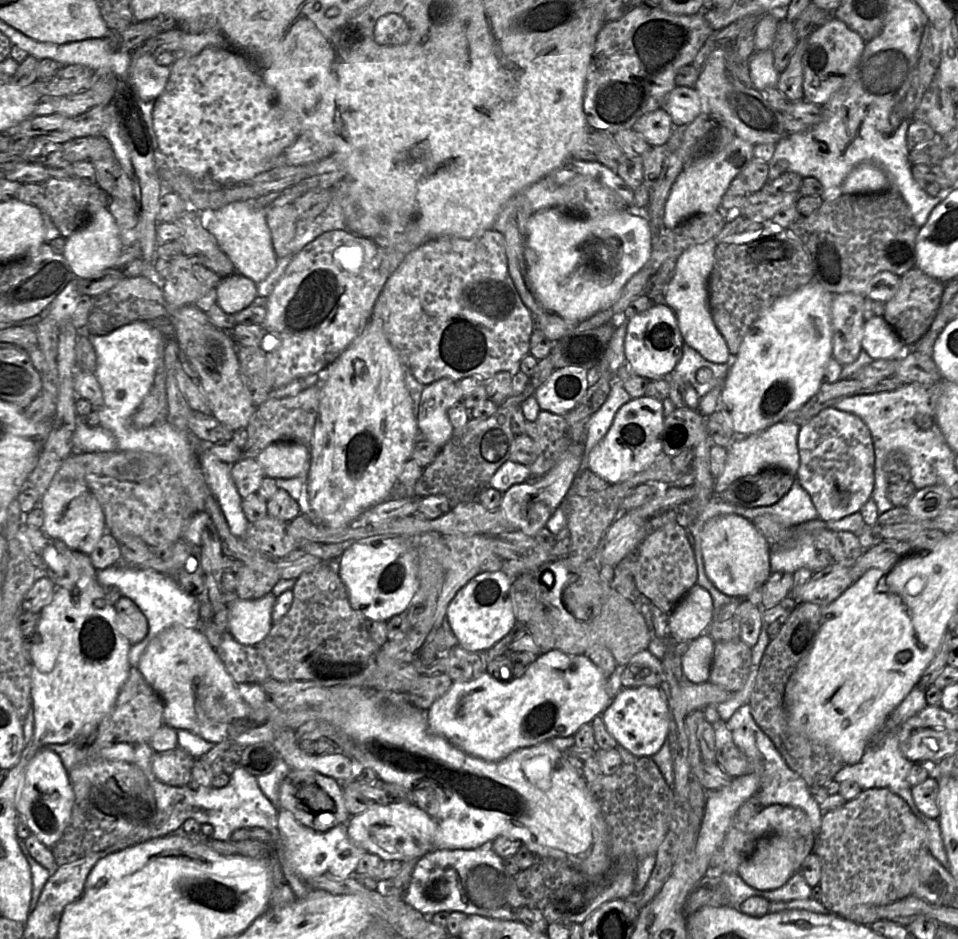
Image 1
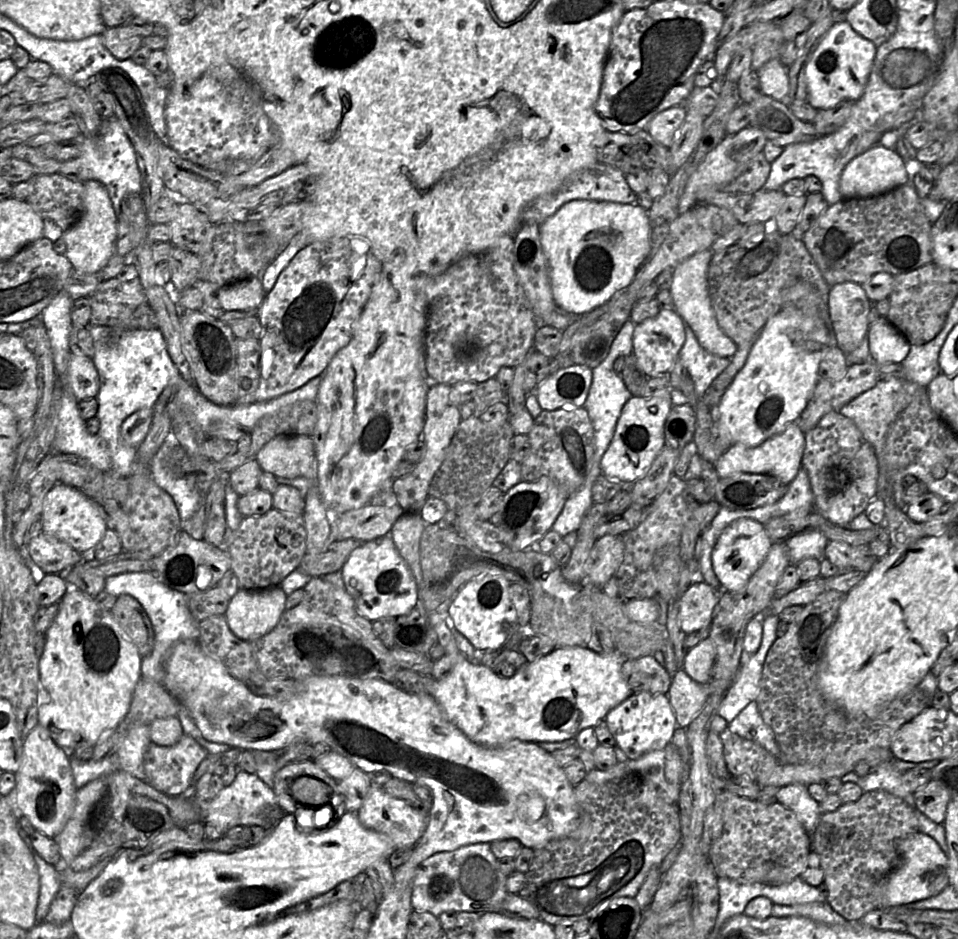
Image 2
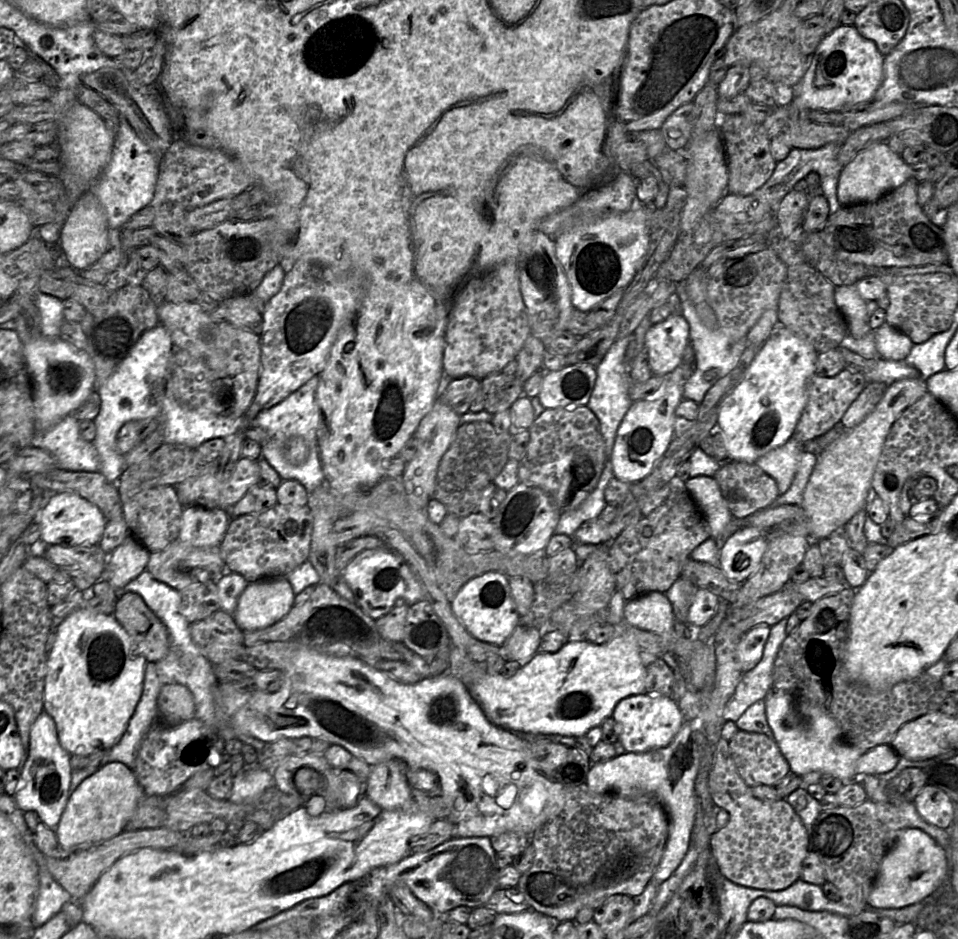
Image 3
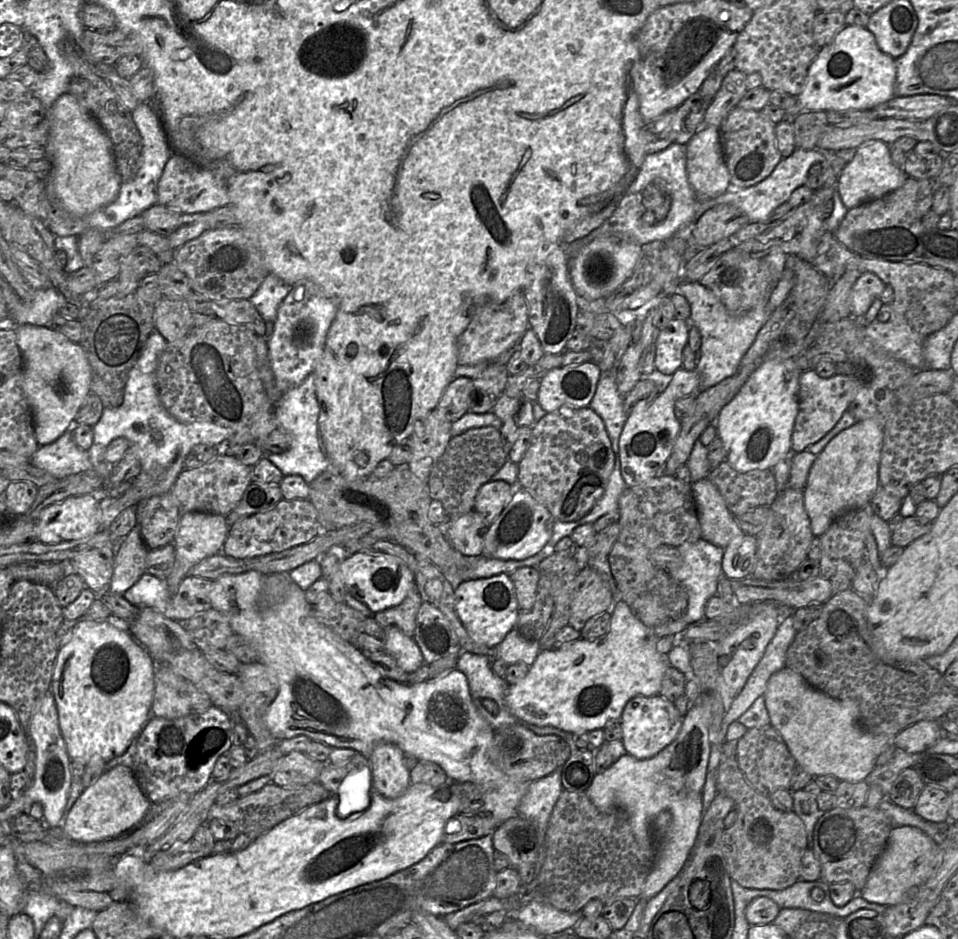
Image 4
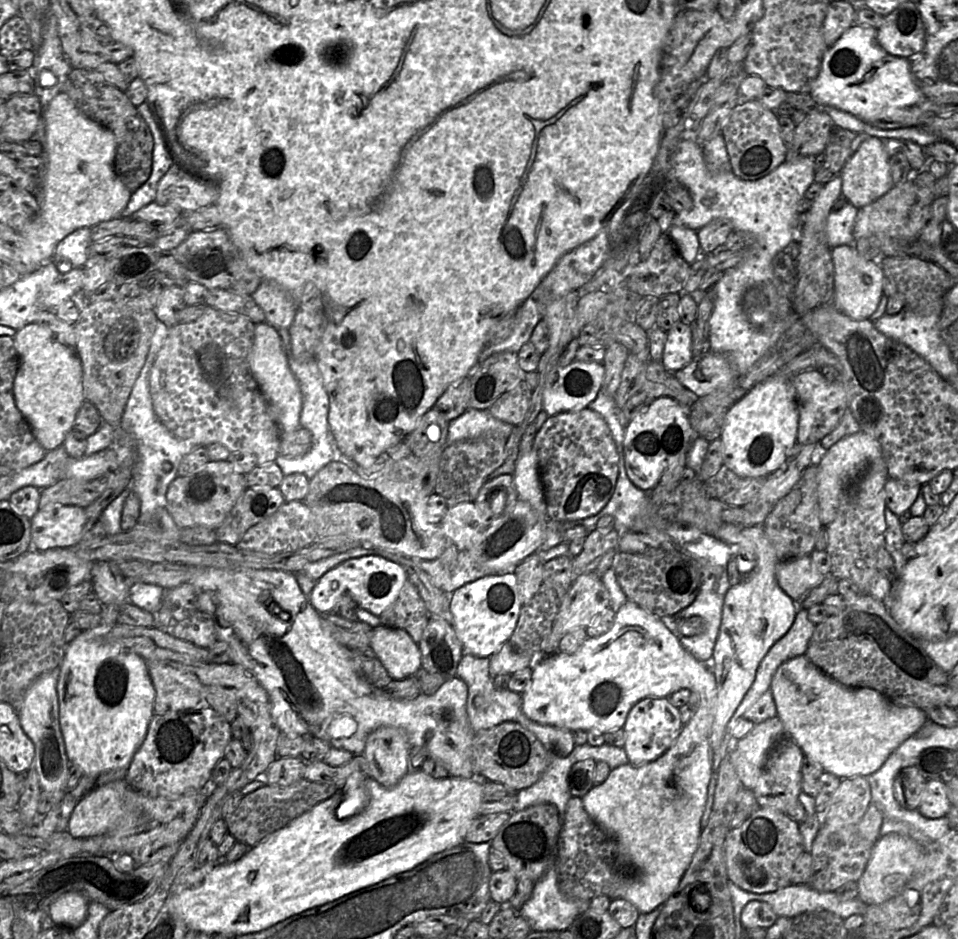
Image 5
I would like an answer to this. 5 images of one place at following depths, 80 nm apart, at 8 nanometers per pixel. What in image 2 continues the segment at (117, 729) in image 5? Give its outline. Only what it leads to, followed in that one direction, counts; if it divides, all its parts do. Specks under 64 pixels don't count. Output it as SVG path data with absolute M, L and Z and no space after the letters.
M68 589L67 593L58 602L58 612L51 626L44 633L45 647L39 656L39 705L38 705L38 724L45 727L53 741L71 756L75 747L80 743L88 743L94 746L106 731L115 729L124 719L129 711L133 691L139 679L142 677L141 662L142 656L136 646L128 640L122 632L113 612L101 608L94 600L94 597L80 589Z

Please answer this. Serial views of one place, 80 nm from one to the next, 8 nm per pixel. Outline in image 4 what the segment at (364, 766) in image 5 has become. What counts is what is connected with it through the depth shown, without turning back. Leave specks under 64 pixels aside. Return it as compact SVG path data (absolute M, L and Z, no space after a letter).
M391 742L378 743L370 757L372 789L386 798L397 798L411 785L404 751Z

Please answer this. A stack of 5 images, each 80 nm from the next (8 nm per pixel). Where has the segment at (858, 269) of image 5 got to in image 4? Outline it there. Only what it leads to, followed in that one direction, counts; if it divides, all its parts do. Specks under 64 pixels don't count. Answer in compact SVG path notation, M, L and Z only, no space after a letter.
M862 273L851 289L851 316L864 317L874 300L882 294L885 285L877 275Z

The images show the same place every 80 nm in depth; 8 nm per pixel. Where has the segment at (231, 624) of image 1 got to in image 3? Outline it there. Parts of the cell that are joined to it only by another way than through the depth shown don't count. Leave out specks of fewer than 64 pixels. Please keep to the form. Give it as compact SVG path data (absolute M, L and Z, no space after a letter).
M286 577L249 583L232 615L243 632L264 629L289 613L294 607L294 598L295 593Z

